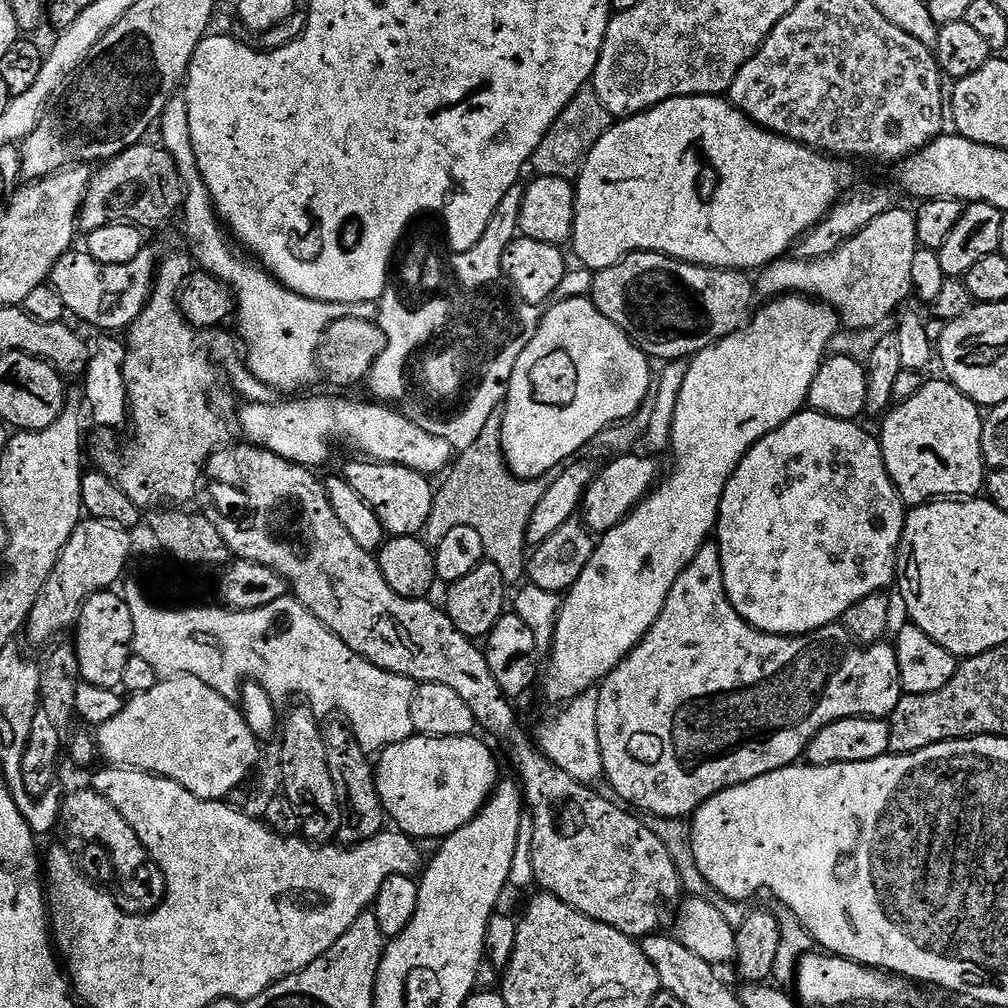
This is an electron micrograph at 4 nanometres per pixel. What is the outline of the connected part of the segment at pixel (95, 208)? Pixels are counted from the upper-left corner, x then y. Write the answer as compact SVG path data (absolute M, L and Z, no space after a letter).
M141 142L130 146L122 154L103 165L99 173L93 175L91 183L84 195L84 205L80 208L79 227L85 233L98 230L102 226L111 224L134 224L141 229L160 228L172 215L179 213L184 207L184 183L178 174L178 166L174 158L170 158L168 151L159 143Z

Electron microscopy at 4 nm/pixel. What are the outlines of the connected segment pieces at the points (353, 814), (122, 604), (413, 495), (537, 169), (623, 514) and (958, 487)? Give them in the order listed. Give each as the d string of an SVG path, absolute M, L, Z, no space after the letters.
M347 723L323 725L326 742L326 766L330 766L330 778L334 778L334 790L338 794L338 806L342 814L339 843L344 846L361 844L374 838L386 828L386 813L378 798L376 770L369 753L358 746L351 727Z
M112 590L96 592L84 603L74 625L74 643L81 681L103 688L119 689L122 674L126 671L126 662L134 655L134 618L130 618L130 606L123 595L116 593L115 596L114 593Z
M360 458L346 465L342 475L350 482L350 486L354 486L354 490L358 490L362 502L366 502L366 506L378 514L378 522L382 522L389 537L420 536L423 533L430 518L434 495L434 484L429 477L401 464L378 464Z
M591 86L584 87L569 102L566 110L562 110L562 114L558 114L558 118L554 122L554 126L550 126L546 138L542 138L542 142L538 142L538 150L534 150L530 161L531 171L534 170L533 173L536 176L575 181L576 177L580 175L590 150L594 150L598 138L602 138L602 134L606 134L606 130L610 130L613 123L614 117L610 114L610 110L606 110L606 106L602 106L602 98L598 98L596 89Z
M620 454L612 460L604 469L597 471L592 477L590 486L584 495L582 505L582 523L589 532L603 534L614 526L618 526L627 518L628 513L636 505L642 503L649 492L656 487L656 464L651 460L653 457L636 456L637 454Z
M947 378L929 379L914 394L914 398L901 400L883 417L878 439L886 470L898 490L900 499L908 506L931 504L945 498L976 498L984 491L986 465L982 454L982 430L985 417L981 405L962 394Z

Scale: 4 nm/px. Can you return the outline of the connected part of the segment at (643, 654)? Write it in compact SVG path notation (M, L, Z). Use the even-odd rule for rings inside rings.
M709 542L678 574L662 614L642 642L599 685L597 728L603 779L629 809L649 812L652 818L683 821L723 788L797 763L811 740L834 722L859 716L891 717L901 695L898 658L891 643L858 646L840 622L805 636L771 636L751 628L726 594L720 546Z

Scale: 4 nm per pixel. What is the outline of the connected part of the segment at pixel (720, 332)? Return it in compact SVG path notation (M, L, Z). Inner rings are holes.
M631 252L614 266L595 273L591 278L590 299L596 309L606 318L610 318L614 326L621 328L649 358L656 359L657 356L660 362L696 356L711 344L717 344L724 336L739 330L753 311L754 280L747 271L703 268L701 264L671 260L660 252Z

